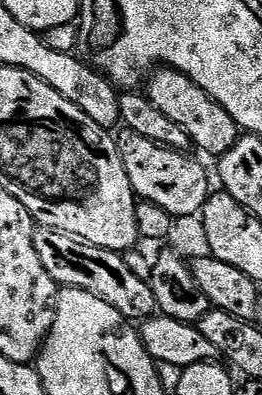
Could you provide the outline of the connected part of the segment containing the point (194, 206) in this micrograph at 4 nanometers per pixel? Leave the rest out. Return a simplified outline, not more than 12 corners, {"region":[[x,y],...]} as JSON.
{"region":[[140,134],[116,139],[138,200],[201,213],[212,185],[197,155]]}

